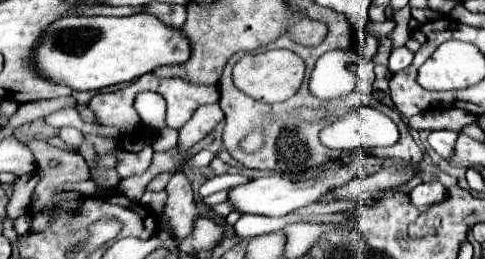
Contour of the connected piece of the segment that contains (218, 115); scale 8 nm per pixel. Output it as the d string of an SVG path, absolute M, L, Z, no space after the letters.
M200 106L200 110L196 114L192 114L192 118L180 128L180 148L186 152L188 148L192 148L198 140L202 140L220 120L224 118L220 106Z

